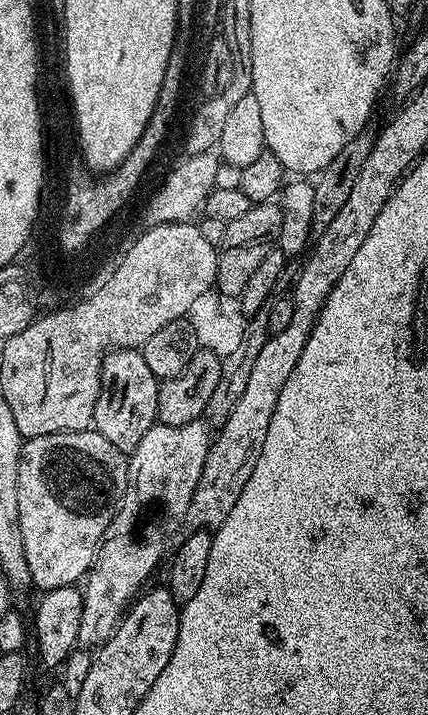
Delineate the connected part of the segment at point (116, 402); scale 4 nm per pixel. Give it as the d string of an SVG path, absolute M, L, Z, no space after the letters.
M117 348L109 351L102 362L100 375L100 393L98 402L94 406L92 423L95 431L106 438L106 442L114 442L118 450L130 454L142 442L142 434L150 430L157 423L158 390L161 381L146 366L143 351L134 348Z

